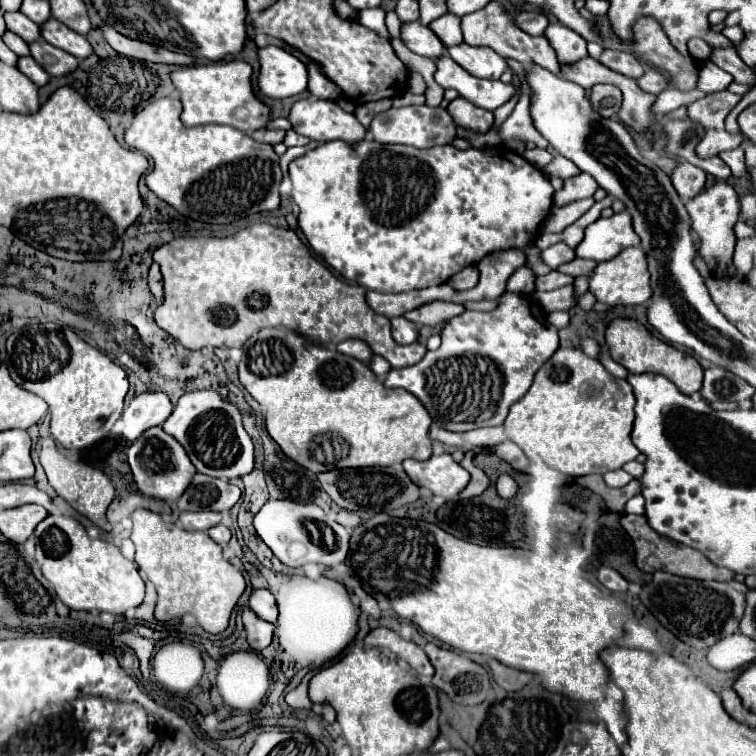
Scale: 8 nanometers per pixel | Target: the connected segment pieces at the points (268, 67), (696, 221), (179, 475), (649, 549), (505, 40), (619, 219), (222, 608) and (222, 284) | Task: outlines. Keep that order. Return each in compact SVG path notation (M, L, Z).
M268 45L258 49L260 73L258 91L270 99L286 99L306 91L308 73L300 59L282 47Z
M716 181L714 185L710 185L702 193L698 193L694 199L686 201L686 209L692 217L692 227L700 237L700 255L708 263L710 271L730 275L730 277L740 275L732 263L732 253L734 253L734 245L736 245L734 223L740 217L740 203L738 203L738 195L736 195L734 187L728 183Z
M154 427L146 431L146 435L140 435L140 439L126 447L124 453L128 455L128 463L134 473L138 491L154 499L176 501L190 485L190 479L196 475L196 467L190 463L186 449L176 439L172 439L162 427Z
M622 515L622 527L626 527L626 533L634 541L636 549L636 567L646 573L654 571L666 571L678 577L690 577L690 579L700 579L700 581L730 581L734 577L734 571L724 569L724 567L714 567L710 559L706 559L700 551L694 551L692 547L686 547L682 543L674 543L672 539L666 539L648 525L644 515Z
M490 1L486 7L482 7L482 11L462 17L462 31L464 31L464 41L468 45L488 45L494 51L498 51L498 55L502 55L504 59L516 59L524 65L538 63L560 75L560 63L554 55L554 49L550 47L550 41L546 37L532 37L526 31L522 31L518 25L514 25L514 17L508 15L498 1Z
M628 211L614 213L612 217L590 223L586 227L582 243L576 247L576 257L592 261L610 261L622 249L638 245L640 239L632 229L632 219Z
M148 509L132 513L132 541L136 545L136 565L148 575L158 591L154 617L168 621L192 613L204 631L222 633L228 627L230 613L246 589L240 569L222 557L222 549L202 531L186 531L178 525L164 523L162 517Z
M256 223L252 227L246 227L242 231L238 231L236 235L232 237L176 237L164 245L160 245L156 251L154 251L154 261L160 265L160 271L162 271L162 277L164 277L164 303L158 305L156 313L154 313L154 319L158 323L158 327L162 327L168 335L172 335L174 339L178 339L186 349L192 349L192 351L198 351L202 347L242 347L244 343L254 333L261 331L265 327L271 327L271 329L278 329L278 327L286 327L286 329L292 329L300 335L304 335L306 339L314 341L314 343L320 343L320 345L338 345L340 341L344 339L350 339L350 337L356 337L356 339L362 339L370 345L370 349L378 355L382 355L384 359L390 361L390 365L394 369L400 369L400 367L408 367L408 365L414 365L418 363L424 353L426 353L426 347L420 345L420 343L412 343L412 345L398 345L392 335L390 335L390 321L384 317L384 315L378 315L374 313L368 305L366 305L366 299L364 299L364 289L360 285L354 285L354 283L348 283L348 281L342 281L338 279L336 275L332 275L332 271L322 265L320 261L316 261L308 247L300 241L300 237L292 231L292 229L282 229L282 227L272 227L268 223Z

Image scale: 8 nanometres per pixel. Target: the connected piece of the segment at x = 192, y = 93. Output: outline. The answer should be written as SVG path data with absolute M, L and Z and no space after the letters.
M228 61L228 63L212 63L212 65L186 65L178 67L170 73L170 79L174 87L180 93L182 101L182 115L180 121L186 127L204 125L204 123L218 123L218 125L230 125L244 133L252 133L256 129L266 127L270 109L256 99L252 93L250 83L252 67L246 61Z

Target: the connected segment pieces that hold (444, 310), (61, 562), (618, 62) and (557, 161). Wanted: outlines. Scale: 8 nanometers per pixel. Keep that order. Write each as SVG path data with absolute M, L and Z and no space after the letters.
M434 301L426 303L426 307L416 307L414 311L408 311L404 317L416 325L428 325L434 327L438 323L444 323L464 311L462 305L458 303L444 303L444 301Z
M48 515L48 519L36 527L36 561L58 597L70 609L96 609L124 615L126 609L138 607L144 601L144 581L136 565L128 561L114 543L90 539L84 527L72 517Z
M604 51L600 57L598 57L600 63L604 63L606 67L626 75L626 77L634 77L638 79L640 75L644 75L644 67L642 63L638 63L638 59L634 59L634 55L626 53L626 51Z
M554 155L554 159L552 159L552 163L548 165L548 167L544 167L542 169L548 177L574 177L574 175L578 175L580 171L578 171L578 167L574 167L574 163L570 163L570 159L566 159L566 157L562 157L562 155Z

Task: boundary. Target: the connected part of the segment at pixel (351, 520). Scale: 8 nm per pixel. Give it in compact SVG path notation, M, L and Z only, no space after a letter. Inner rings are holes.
M341 509L337 515L336 521L342 526L352 529L360 524L360 518L357 513Z

